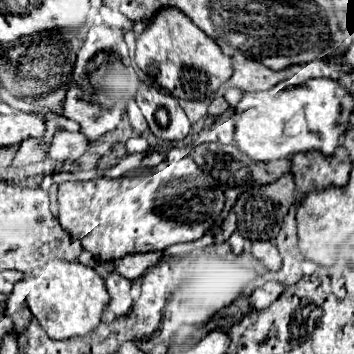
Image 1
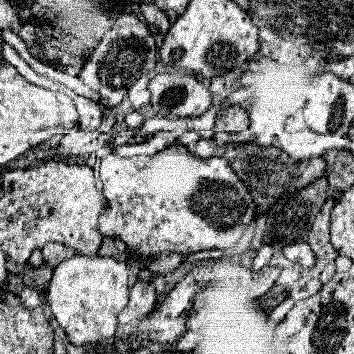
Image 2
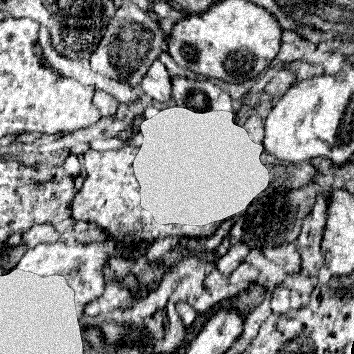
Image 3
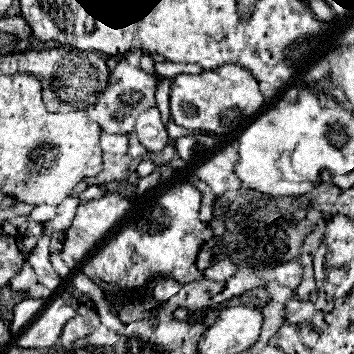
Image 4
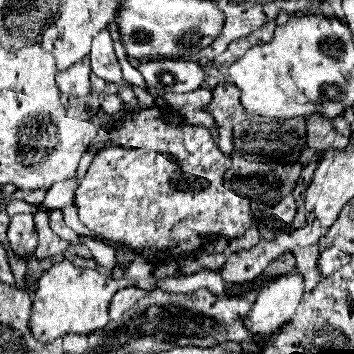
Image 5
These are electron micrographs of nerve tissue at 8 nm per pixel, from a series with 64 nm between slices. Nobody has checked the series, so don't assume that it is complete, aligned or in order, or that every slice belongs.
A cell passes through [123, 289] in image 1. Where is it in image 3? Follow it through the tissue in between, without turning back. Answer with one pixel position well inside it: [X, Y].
[117, 295]

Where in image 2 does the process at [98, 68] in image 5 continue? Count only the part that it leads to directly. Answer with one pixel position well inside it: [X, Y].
[140, 99]

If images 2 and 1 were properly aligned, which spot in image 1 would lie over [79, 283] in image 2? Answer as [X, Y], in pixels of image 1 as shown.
[54, 285]

